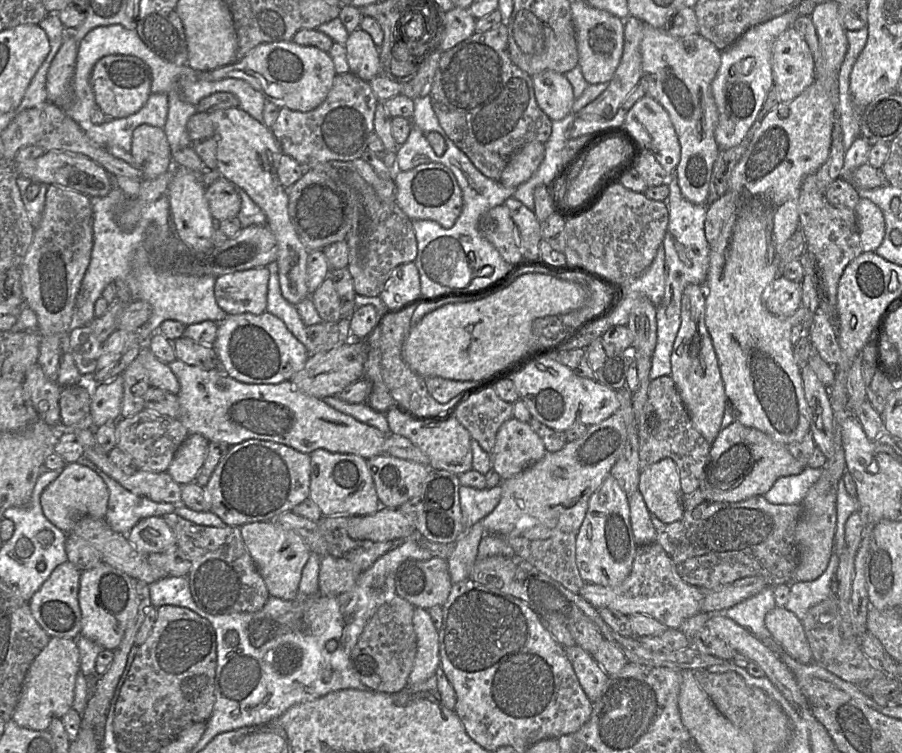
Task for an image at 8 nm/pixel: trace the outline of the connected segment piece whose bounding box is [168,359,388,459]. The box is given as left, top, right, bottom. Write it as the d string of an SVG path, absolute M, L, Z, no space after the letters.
M179 359L168 365L180 384L176 395L179 421L189 433L201 434L209 442L233 446L257 439L281 443L306 454L324 449L355 454L364 459L385 454L384 443L388 434L332 408L322 399L299 391L290 381L248 384L235 380L221 368L204 370Z

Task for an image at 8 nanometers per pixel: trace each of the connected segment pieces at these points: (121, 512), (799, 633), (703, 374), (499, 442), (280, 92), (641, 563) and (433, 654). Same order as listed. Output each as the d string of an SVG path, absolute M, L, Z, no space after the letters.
M81 457L77 462L96 472L104 481L108 489L108 508L104 519L114 532L126 535L139 521L174 513L177 507L171 503L153 502L129 492L86 457Z
M776 605L767 613L765 626L782 651L799 663L813 663L803 622L794 613Z
M688 284L682 295L681 325L671 353L671 377L695 429L711 445L721 430L728 400L717 355L705 324L705 313L705 288L698 284Z
M512 417L500 426L489 455L492 469L506 480L538 462L546 452L529 423Z
M292 41L262 43L240 61L207 72L206 80L241 79L259 91L266 101L279 108L308 112L324 102L336 76L329 53L314 46L300 46Z
M657 543L639 546L628 576L614 586L584 583L579 595L596 609L608 608L623 615L644 614L664 624L679 629L688 618L701 612L703 590L687 584L678 575L672 558Z
M415 608L413 628L417 637L417 652L407 685L416 685L435 675L440 665L439 634L428 610Z

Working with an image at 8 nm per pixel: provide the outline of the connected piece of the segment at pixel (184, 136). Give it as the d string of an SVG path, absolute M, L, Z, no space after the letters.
M177 89L168 93L168 114L163 131L167 137L171 155L190 146L187 123L196 113L196 105L186 102Z

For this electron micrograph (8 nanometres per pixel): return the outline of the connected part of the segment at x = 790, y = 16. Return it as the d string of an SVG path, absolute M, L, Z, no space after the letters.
M787 11L784 14L757 24L742 34L732 45L721 51L721 63L715 78L711 83L711 92L718 110L718 123L714 137L720 150L730 149L739 145L747 136L751 126L757 120L770 89L774 86L771 45L773 41L787 28L792 27L797 17L796 11Z

